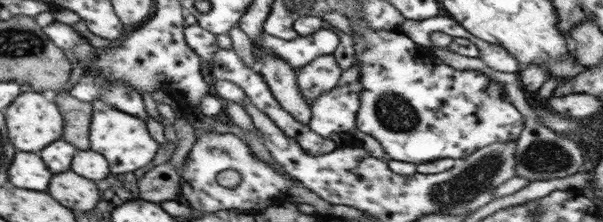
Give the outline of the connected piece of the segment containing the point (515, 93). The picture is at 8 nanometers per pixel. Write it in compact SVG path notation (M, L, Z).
M432 47L432 51L439 59L442 59L442 62L450 67L459 70L478 70L488 74L488 77L491 77L493 80L504 84L507 98L524 116L525 121L525 126L518 136L518 139L516 139L514 146L517 153L517 169L515 169L517 175L515 176L526 178L530 181L548 181L548 179L562 179L562 177L568 177L583 170L584 157L582 156L580 146L578 146L574 140L564 138L562 134L551 130L541 122L538 114L531 108L531 104L526 101L525 91L519 80L519 72L516 74L494 71L479 58L468 58L458 55L450 52L450 50L446 50L446 47Z

